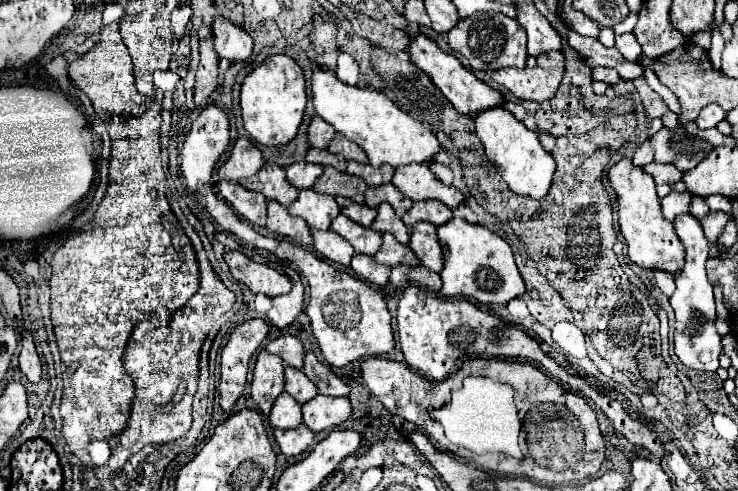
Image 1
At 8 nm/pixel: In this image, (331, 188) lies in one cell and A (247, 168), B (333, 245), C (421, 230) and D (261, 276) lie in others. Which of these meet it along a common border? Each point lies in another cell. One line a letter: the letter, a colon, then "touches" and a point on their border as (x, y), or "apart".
A: apart
B: apart
C: apart
D: apart

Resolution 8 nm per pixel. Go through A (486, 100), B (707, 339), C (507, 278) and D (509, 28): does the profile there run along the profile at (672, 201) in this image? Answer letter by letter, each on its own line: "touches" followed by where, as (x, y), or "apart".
A: apart
B: touches (680, 214)
C: apart
D: apart

